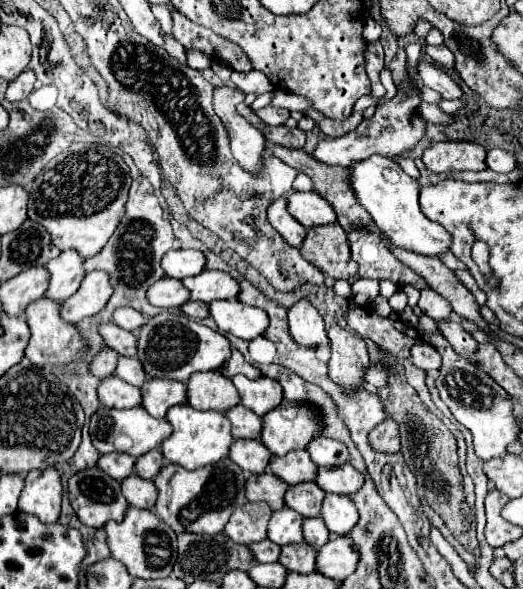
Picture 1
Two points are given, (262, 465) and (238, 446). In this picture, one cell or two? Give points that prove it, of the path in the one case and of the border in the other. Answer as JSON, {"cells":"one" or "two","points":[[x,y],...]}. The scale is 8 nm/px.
{"cells":"one","points":[[247,464]]}

